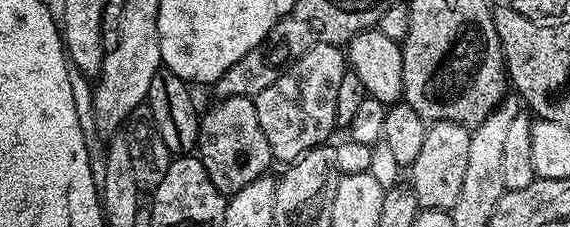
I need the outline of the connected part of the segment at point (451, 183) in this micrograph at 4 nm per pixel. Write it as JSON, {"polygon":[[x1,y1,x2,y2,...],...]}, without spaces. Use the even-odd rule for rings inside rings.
{"polygon":[[437,121,428,125,426,140,422,143,422,152,410,167,412,173,410,187,421,210,451,211,454,203,458,203,458,195,462,191,462,182,466,175,466,162,470,156,471,138,469,126,457,121]]}

